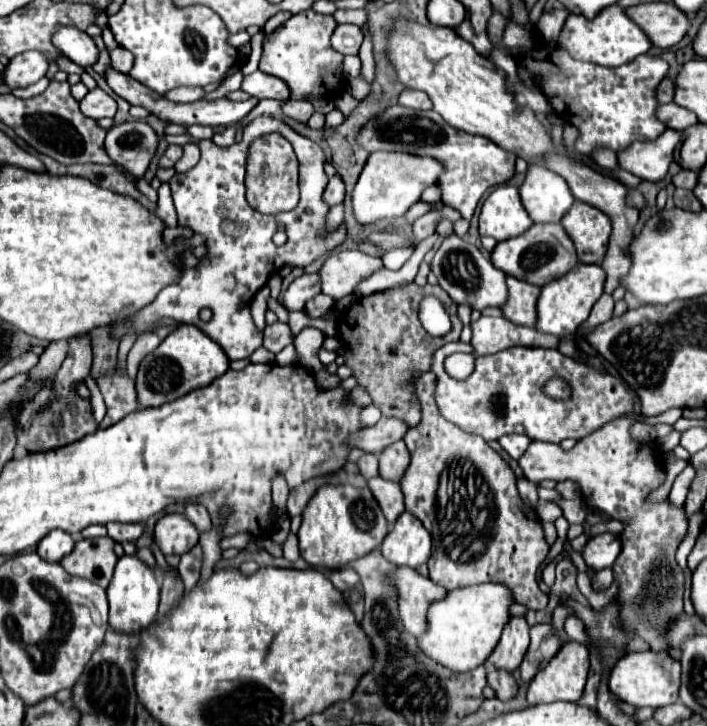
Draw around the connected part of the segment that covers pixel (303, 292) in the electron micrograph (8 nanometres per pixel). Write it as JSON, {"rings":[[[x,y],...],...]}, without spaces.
{"rings":[[[303,273],[301,277],[297,277],[289,289],[283,295],[283,305],[289,311],[301,311],[305,307],[305,303],[321,293],[321,283],[319,283],[319,275],[317,273]]]}

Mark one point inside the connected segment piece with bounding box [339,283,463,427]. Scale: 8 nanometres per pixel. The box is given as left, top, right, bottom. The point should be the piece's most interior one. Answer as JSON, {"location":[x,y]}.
{"location":[389,346]}

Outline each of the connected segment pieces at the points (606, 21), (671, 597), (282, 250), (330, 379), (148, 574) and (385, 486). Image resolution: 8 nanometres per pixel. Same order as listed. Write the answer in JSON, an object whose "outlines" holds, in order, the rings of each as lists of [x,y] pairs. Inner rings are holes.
{"outlines":[[[[619,5],[605,7],[595,19],[569,15],[557,39],[557,45],[563,47],[577,61],[591,61],[605,67],[619,67],[651,49],[647,35],[625,15],[625,11]]],[[[617,417],[613,423],[607,423],[593,435],[581,439],[573,449],[563,451],[559,445],[533,441],[527,449],[527,453],[519,459],[519,467],[523,469],[525,477],[533,483],[539,483],[543,479],[551,481],[573,481],[581,487],[581,495],[587,507],[599,509],[601,513],[609,515],[611,519],[617,519],[625,523],[625,529],[621,531],[621,553],[613,563],[613,577],[619,587],[619,593],[615,595],[613,603],[619,605],[619,627],[627,637],[637,637],[649,643],[653,653],[669,653],[669,641],[667,631],[671,623],[683,613],[683,593],[685,593],[685,573],[675,561],[675,551],[679,543],[685,539],[689,521],[683,507],[673,507],[669,501],[663,503],[651,503],[647,501],[649,493],[665,483],[665,469],[659,465],[661,451],[655,441],[643,443],[635,441],[629,433],[635,419],[629,417]]],[[[257,117],[253,123],[249,123],[243,131],[243,141],[233,145],[233,147],[217,147],[211,139],[205,139],[199,143],[201,147],[201,159],[199,163],[185,171],[185,173],[175,173],[169,181],[171,191],[173,191],[173,201],[175,201],[175,209],[179,215],[179,225],[189,225],[195,233],[203,233],[207,237],[207,249],[209,253],[201,259],[201,263],[195,269],[185,269],[181,275],[181,279],[175,285],[165,287],[153,303],[149,303],[147,307],[143,307],[141,311],[137,311],[137,315],[133,315],[131,323],[117,323],[117,339],[121,341],[127,333],[129,327],[135,331],[135,337],[139,333],[153,333],[159,329],[163,319],[173,319],[179,323],[187,323],[187,325],[197,325],[203,333],[207,333],[213,341],[217,341],[227,357],[233,359],[247,359],[255,349],[259,349],[263,345],[263,333],[255,327],[253,319],[251,319],[251,301],[255,297],[255,293],[267,285],[269,277],[283,269],[283,267],[301,267],[305,269],[307,265],[311,265],[315,259],[323,257],[325,253],[333,251],[335,247],[339,247],[345,239],[347,239],[347,227],[343,223],[343,229],[333,229],[327,231],[325,223],[327,223],[327,211],[329,205],[323,203],[323,191],[327,185],[327,175],[323,171],[325,165],[325,155],[321,151],[321,147],[317,143],[313,143],[307,137],[301,137],[299,133],[295,133],[291,127],[287,127],[283,121],[273,119],[273,117]],[[269,133],[279,133],[283,135],[295,149],[295,155],[299,159],[299,189],[301,189],[301,199],[299,205],[293,211],[281,213],[281,215],[261,215],[259,211],[251,209],[247,199],[245,199],[245,165],[247,165],[247,153],[249,153],[249,143],[253,143],[257,137],[261,135],[269,135]],[[311,207],[311,215],[305,213]],[[283,223],[287,227],[287,243],[283,247],[277,247],[273,243],[273,233],[277,229],[277,225]],[[209,307],[213,311],[213,319],[209,323],[201,323],[199,319],[199,309]]],[[[323,369],[323,371],[317,371],[317,373],[315,373],[315,379],[317,379],[317,383],[319,383],[321,387],[335,387],[337,383],[341,383],[339,375],[335,375],[335,373],[329,373],[327,369]]],[[[125,555],[115,565],[115,575],[107,587],[109,597],[109,625],[113,631],[121,631],[127,635],[137,635],[149,623],[153,623],[159,605],[159,583],[153,571],[145,567],[135,555]]],[[[373,477],[373,479],[369,479],[369,489],[373,491],[373,497],[377,499],[387,523],[393,525],[395,519],[405,511],[405,503],[403,503],[399,483],[391,483],[387,479]]]]}

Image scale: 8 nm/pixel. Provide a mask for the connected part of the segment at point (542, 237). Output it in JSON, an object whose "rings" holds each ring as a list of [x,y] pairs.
{"rings":[[[545,223],[545,225],[531,225],[525,233],[509,241],[499,241],[491,251],[491,263],[505,275],[543,287],[549,281],[555,281],[569,269],[573,269],[579,263],[579,259],[561,223]]]}

